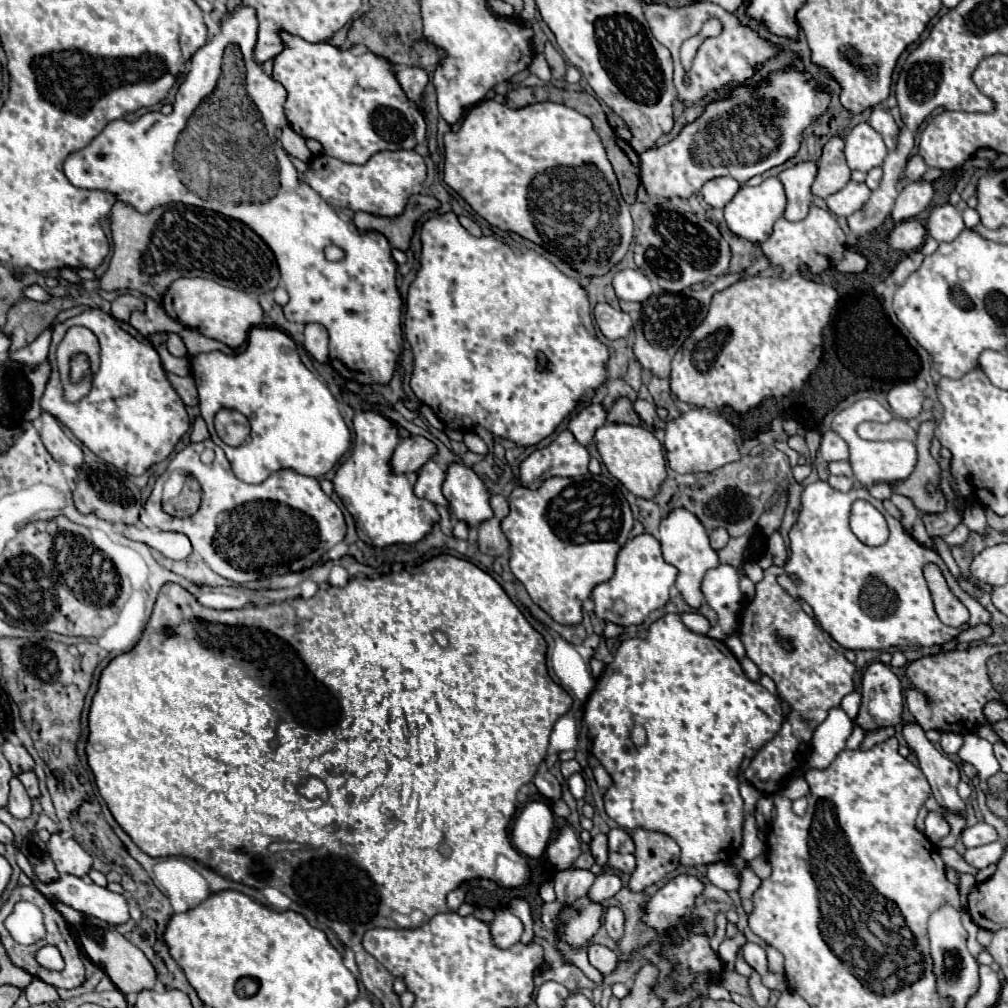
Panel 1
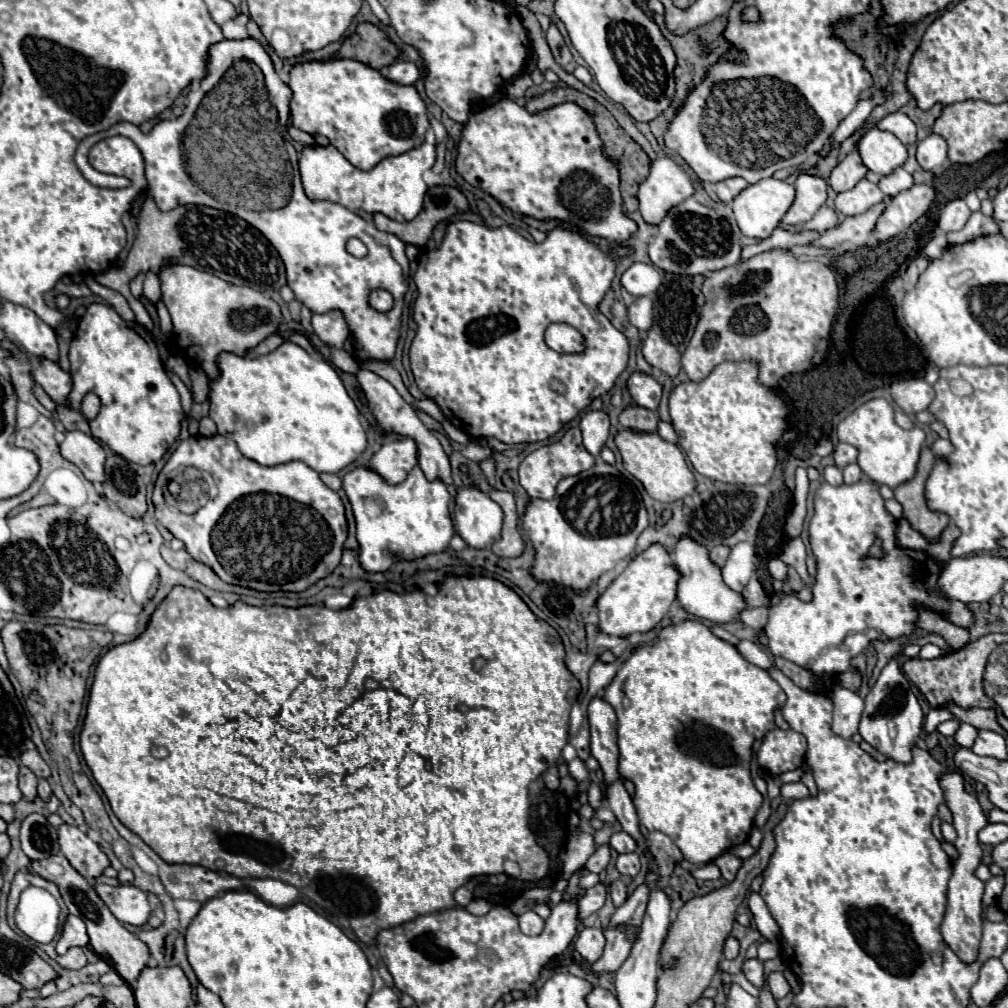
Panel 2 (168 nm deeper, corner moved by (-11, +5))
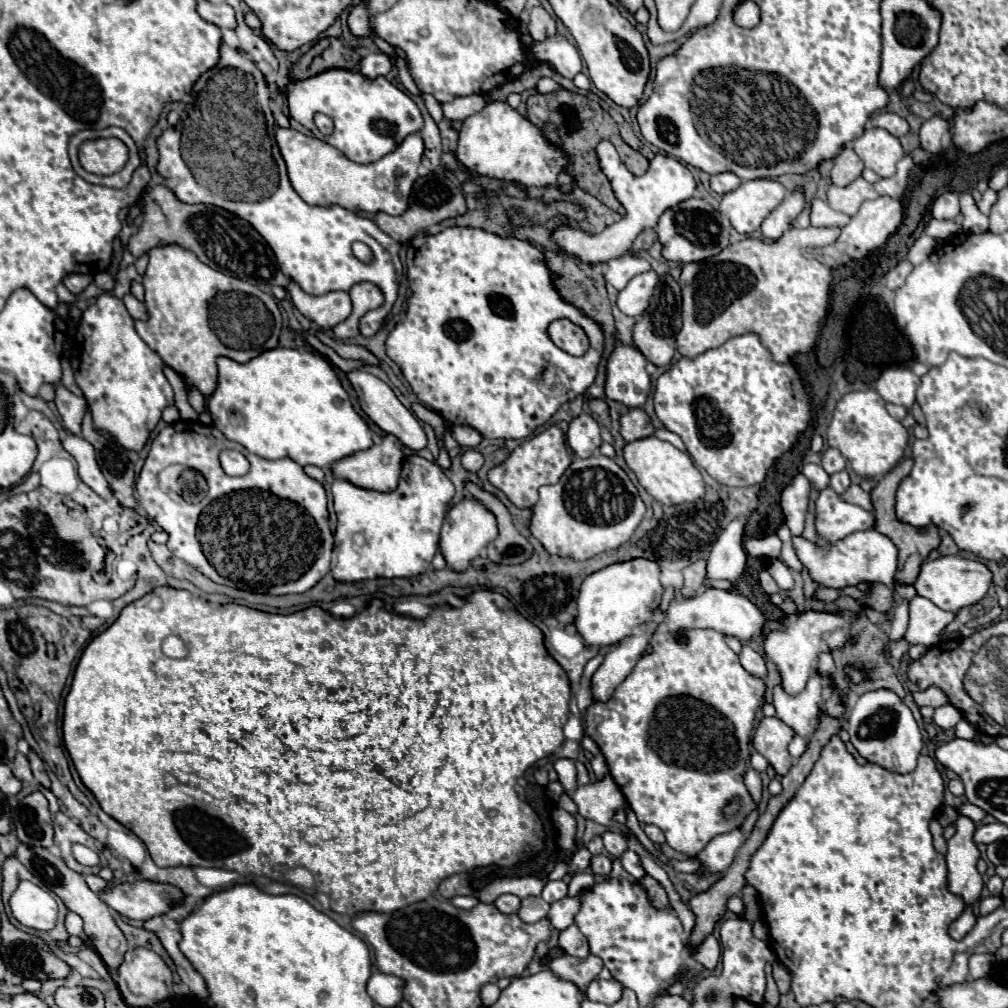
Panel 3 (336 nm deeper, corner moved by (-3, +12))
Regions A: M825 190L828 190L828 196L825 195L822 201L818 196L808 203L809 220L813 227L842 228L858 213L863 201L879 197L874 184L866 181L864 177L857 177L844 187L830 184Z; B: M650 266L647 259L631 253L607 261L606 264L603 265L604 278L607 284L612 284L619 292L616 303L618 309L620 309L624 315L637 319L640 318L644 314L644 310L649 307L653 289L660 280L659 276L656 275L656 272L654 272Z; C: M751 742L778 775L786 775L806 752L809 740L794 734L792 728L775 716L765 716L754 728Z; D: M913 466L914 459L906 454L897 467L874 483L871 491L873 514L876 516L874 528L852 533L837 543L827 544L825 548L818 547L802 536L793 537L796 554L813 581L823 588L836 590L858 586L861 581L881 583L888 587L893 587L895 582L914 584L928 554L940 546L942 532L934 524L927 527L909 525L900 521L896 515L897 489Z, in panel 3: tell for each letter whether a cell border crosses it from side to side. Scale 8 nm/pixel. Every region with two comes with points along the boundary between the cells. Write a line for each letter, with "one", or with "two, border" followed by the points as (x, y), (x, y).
A: two, border (825, 198), (832, 208), (839, 212), (844, 212), (850, 218)
B: two, border (651, 270), (636, 274), (618, 291)
C: two, border (795, 734), (788, 743), (789, 755), (795, 761)
D: two, border (874, 528), (887, 536), (897, 549), (895, 581)

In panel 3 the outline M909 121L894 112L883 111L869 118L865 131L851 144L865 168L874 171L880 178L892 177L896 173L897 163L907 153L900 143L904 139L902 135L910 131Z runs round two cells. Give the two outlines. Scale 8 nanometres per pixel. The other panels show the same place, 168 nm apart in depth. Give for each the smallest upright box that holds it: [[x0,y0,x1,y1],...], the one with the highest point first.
[[868,111,910,139],[851,125,907,178]]

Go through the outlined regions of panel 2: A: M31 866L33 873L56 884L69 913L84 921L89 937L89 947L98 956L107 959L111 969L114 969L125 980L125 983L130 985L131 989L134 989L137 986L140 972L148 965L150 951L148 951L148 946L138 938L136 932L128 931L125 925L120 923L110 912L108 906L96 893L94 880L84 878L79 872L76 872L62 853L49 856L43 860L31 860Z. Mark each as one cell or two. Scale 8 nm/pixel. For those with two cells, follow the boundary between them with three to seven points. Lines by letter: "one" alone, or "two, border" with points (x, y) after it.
A: one

